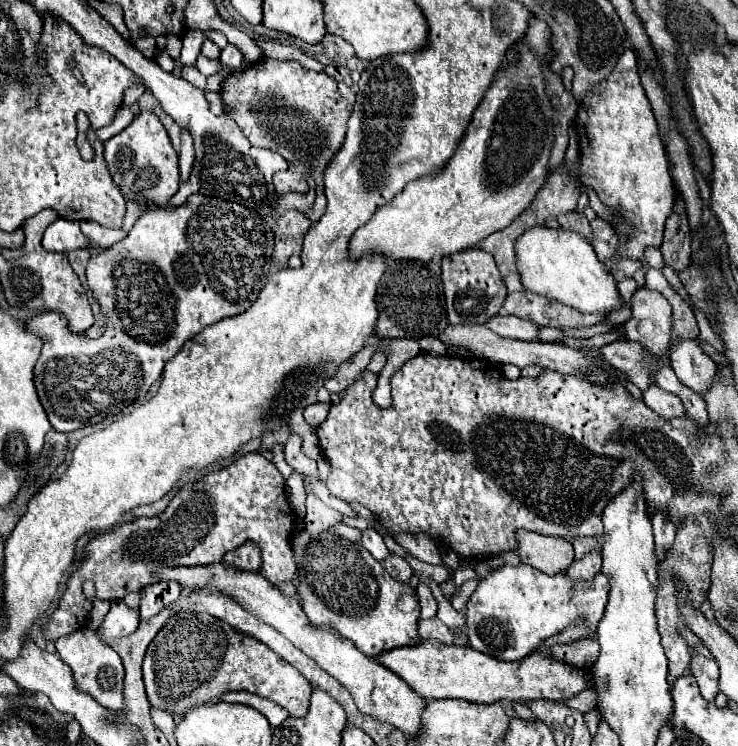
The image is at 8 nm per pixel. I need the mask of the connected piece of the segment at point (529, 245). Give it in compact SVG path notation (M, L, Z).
M544 225L524 231L514 243L516 249L516 269L520 273L520 283L524 289L558 299L582 313L594 311L614 311L620 309L620 293L616 289L614 277L598 261L588 239L570 229L550 229Z

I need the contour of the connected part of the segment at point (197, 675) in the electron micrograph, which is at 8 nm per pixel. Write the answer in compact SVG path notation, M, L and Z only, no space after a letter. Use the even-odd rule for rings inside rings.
M176 613L172 619L168 619L168 623L148 645L144 657L144 685L150 705L166 709L170 715L184 715L188 709L196 705L218 703L218 695L226 691L250 691L254 695L276 701L278 705L288 709L292 717L304 717L308 711L306 705L312 695L312 685L290 663L280 659L280 655L276 655L270 647L266 647L250 635L236 631L228 623L208 613Z

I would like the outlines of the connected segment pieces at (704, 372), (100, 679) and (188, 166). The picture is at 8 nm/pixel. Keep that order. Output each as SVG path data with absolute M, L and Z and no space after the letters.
M680 341L670 349L672 369L676 377L686 385L692 387L698 395L706 395L712 387L712 381L718 373L716 363L700 349L696 341Z
M80 629L80 631L74 631L72 635L60 637L56 641L56 649L60 659L66 665L70 665L76 689L80 687L84 693L92 695L92 699L96 699L102 707L108 707L112 711L124 707L124 701L122 701L124 669L122 669L120 655L108 643L102 643L92 629Z
M186 129L180 131L180 139L182 139L182 147L180 147L180 179L186 181L190 177L192 171L192 163L194 163L194 147L192 147L192 137Z

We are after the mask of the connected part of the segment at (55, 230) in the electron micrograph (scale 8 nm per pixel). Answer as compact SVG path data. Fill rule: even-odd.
M68 219L54 221L44 231L42 245L44 245L44 249L58 251L58 253L68 253L74 249L90 249L90 241L80 231L80 225L76 221L68 221Z

